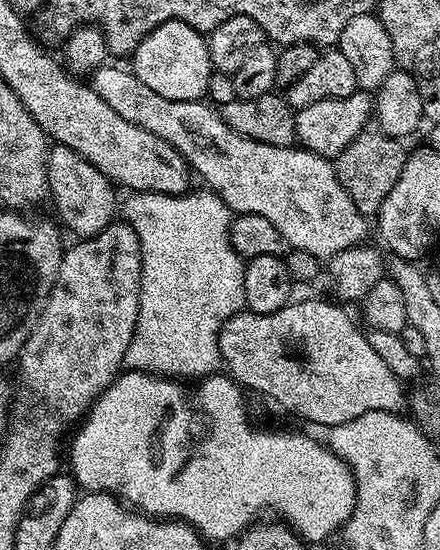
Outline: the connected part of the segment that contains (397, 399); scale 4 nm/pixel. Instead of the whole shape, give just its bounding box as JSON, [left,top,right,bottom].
[219,300,407,429]

